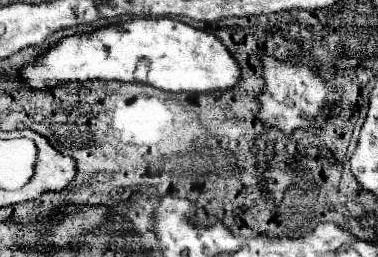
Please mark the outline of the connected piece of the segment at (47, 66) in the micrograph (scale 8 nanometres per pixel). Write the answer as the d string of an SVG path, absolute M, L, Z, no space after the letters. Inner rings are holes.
M133 19L117 25L109 25L91 33L73 35L61 39L55 47L51 47L47 53L39 57L39 61L25 65L21 71L21 77L27 81L33 89L45 89L55 87L65 81L87 81L87 79L115 79L115 81L137 81L135 67L139 59L149 59L149 73L147 73L147 85L153 85L163 91L171 93L209 93L209 91L227 91L233 89L241 81L241 65L235 61L235 57L229 53L229 49L217 41L217 37L209 31L195 29L179 19Z

